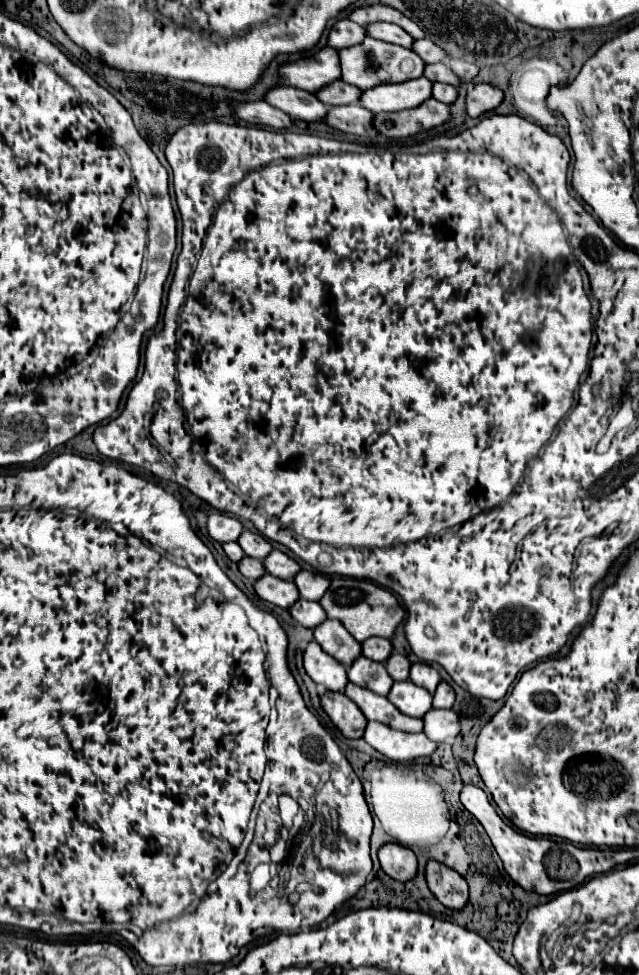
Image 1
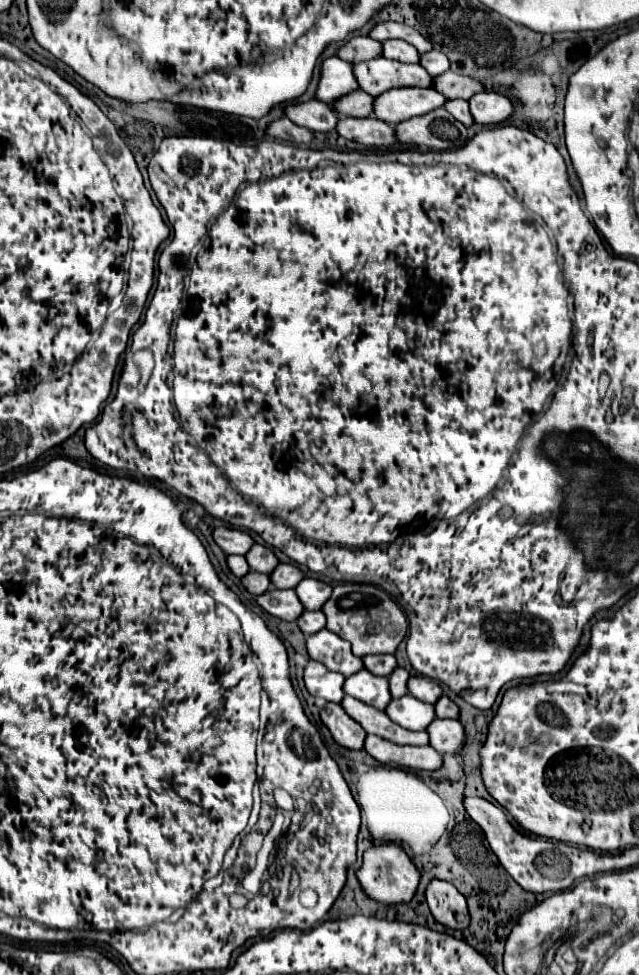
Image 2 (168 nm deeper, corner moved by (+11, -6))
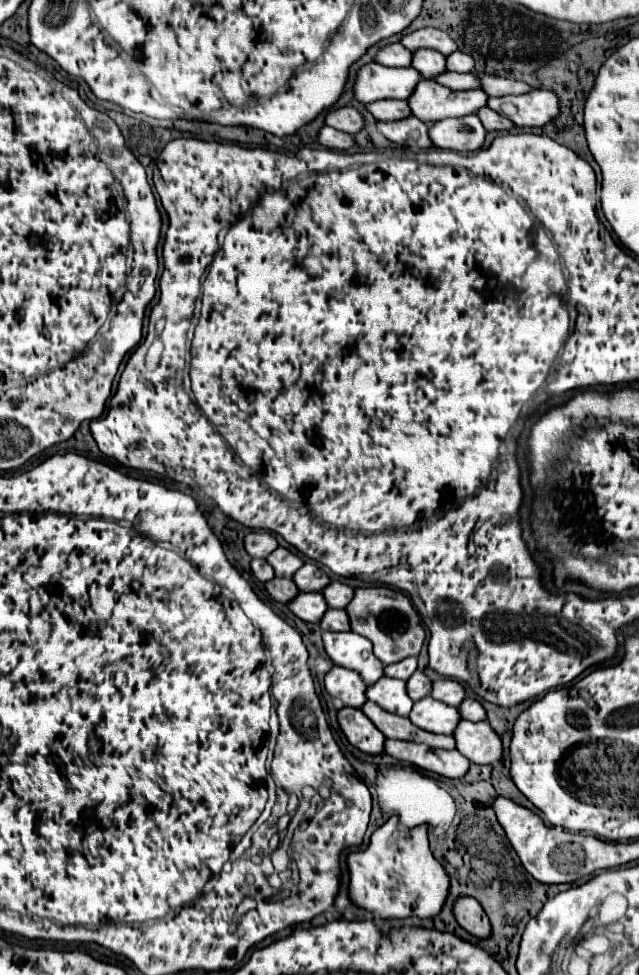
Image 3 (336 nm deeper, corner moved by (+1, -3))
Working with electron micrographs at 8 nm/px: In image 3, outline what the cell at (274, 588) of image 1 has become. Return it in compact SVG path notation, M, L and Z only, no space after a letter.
M299 592L287 608L305 622L319 622L327 610L327 604L319 592Z

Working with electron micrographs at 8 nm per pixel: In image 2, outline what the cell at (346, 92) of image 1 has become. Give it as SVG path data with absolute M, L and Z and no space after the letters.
M357 91L357 93L349 93L345 95L341 101L335 101L333 107L337 113L347 115L347 117L373 117L373 101L375 97L371 97L365 91Z

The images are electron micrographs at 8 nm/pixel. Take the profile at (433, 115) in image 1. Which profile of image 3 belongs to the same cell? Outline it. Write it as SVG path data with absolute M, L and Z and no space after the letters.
M475 114L463 118L445 118L429 126L429 138L435 148L455 152L475 152L485 142L485 128Z

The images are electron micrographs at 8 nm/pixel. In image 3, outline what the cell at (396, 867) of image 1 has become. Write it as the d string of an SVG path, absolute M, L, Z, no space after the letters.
M393 816L373 832L369 846L363 852L351 854L347 862L351 872L351 900L359 908L377 912L381 918L431 918L439 914L447 898L449 876L429 850L427 826L405 830Z

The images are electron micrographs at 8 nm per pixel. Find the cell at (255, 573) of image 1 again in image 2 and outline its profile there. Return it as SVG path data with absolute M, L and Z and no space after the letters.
M251 571L251 573L247 573L241 581L243 581L245 589L247 589L251 595L263 595L265 591L271 589L271 579L269 579L265 573Z

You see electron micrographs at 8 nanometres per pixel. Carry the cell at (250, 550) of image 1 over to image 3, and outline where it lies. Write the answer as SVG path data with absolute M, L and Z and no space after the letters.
M281 546L267 556L267 562L273 566L275 576L285 576L285 578L291 578L303 566L303 560L297 554Z

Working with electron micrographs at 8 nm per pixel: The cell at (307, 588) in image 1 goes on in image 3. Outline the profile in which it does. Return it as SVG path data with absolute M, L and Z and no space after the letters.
M331 582L323 588L323 598L329 608L345 608L353 598L353 588L343 582Z

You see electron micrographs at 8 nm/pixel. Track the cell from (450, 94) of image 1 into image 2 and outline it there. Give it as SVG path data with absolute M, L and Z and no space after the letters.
M451 99L451 101L447 101L445 103L445 109L449 109L449 113L457 121L461 121L465 127L471 127L475 123L475 119L473 119L473 115L469 111L469 103L463 101L463 99Z

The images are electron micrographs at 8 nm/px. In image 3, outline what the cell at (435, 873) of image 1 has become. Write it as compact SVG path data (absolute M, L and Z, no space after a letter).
M459 896L453 904L453 914L455 914L457 924L461 928L465 928L469 934L473 934L477 938L487 938L491 934L489 918L475 898Z

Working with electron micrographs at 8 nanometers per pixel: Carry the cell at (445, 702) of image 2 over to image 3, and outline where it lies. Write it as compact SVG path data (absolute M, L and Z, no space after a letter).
M465 698L465 700L461 702L461 706L459 706L459 712L461 712L461 718L471 720L471 722L481 722L481 720L485 720L485 710L483 710L483 706L481 706L477 700L473 700L473 698Z

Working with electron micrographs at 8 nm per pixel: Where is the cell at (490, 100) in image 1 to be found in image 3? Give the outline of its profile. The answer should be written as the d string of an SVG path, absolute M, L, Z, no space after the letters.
M529 90L519 96L489 98L487 106L515 126L543 126L559 112L559 100L551 90Z

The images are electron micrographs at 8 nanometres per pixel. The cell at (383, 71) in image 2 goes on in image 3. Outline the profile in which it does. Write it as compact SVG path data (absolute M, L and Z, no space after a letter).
M443 72L437 80L441 86L447 86L451 90L471 90L471 88L479 88L479 82L473 74L457 74L457 72Z

